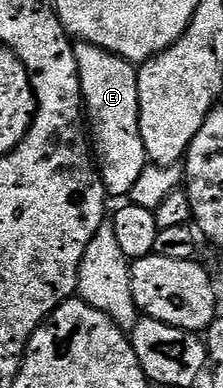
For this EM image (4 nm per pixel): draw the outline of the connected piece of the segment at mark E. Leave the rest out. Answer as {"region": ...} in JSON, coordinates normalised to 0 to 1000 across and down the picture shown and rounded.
{"region":[[[350,106],[332,121],[354,235],[372,250],[399,366],[448,466],[493,508],[565,508],[668,412],[628,345],[619,178],[601,162],[430,116]]]}

